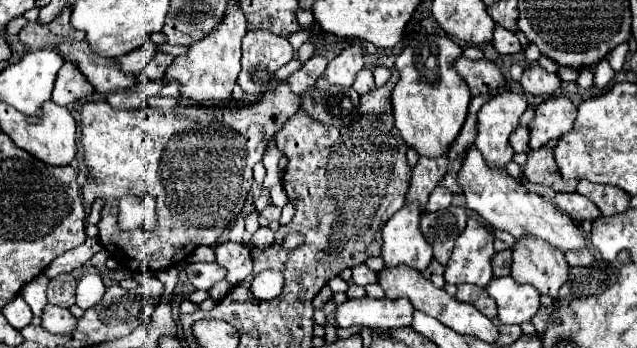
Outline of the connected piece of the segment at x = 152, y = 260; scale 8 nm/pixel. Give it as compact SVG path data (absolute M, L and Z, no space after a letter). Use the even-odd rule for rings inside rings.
M284 82L284 84L280 84L274 92L266 92L256 104L252 104L252 106L242 106L242 108L204 108L204 106L183 106L180 105L176 109L176 114L164 114L164 112L158 112L158 110L150 110L150 112L144 112L144 108L138 108L138 112L136 110L116 110L116 108L112 108L108 102L88 102L88 104L84 104L82 106L82 110L80 110L80 116L82 116L82 138L80 138L80 142L82 142L82 148L84 148L84 160L86 160L86 168L88 168L88 178L86 178L86 182L84 182L84 186L82 186L82 198L88 202L88 204L92 204L94 200L96 200L96 196L98 198L104 198L104 208L102 208L102 214L100 214L100 222L98 222L98 240L100 240L100 244L106 248L106 252L112 256L112 258L116 258L118 262L120 262L120 266L124 266L124 268L128 268L128 270L138 270L138 272L158 272L158 270L164 270L164 268L170 268L170 266L176 266L178 262L182 262L184 258L188 258L198 246L214 246L216 242L218 242L218 238L220 238L220 234L224 232L224 230L228 230L234 222L236 222L236 218L240 216L240 212L242 212L242 208L244 208L244 202L246 202L246 194L248 194L248 190L250 190L250 186L252 186L252 166L256 164L256 162L260 162L262 160L262 156L264 156L264 152L266 152L266 146L268 146L268 142L278 134L278 130L282 130L282 126L296 114L300 110L300 98L298 98L298 94L294 94L292 90L290 90L290 86ZM126 194L136 194L136 196L142 196L142 194L146 194L144 196L152 196L152 198L156 198L156 214L158 214L158 230L154 230L154 234L150 236L150 234L146 234L146 230L130 230L130 232L126 232L126 230L118 230L118 200L120 200L120 196L126 196Z

